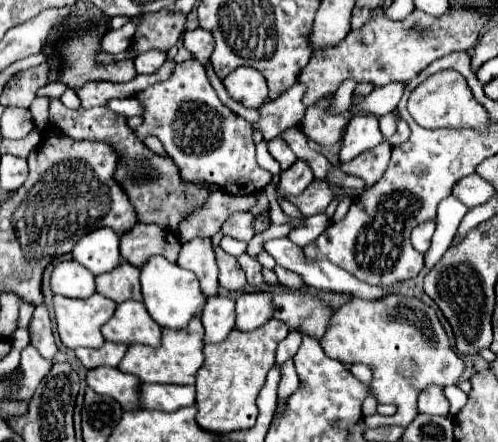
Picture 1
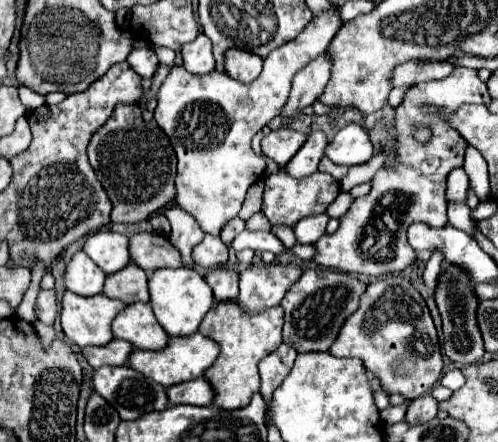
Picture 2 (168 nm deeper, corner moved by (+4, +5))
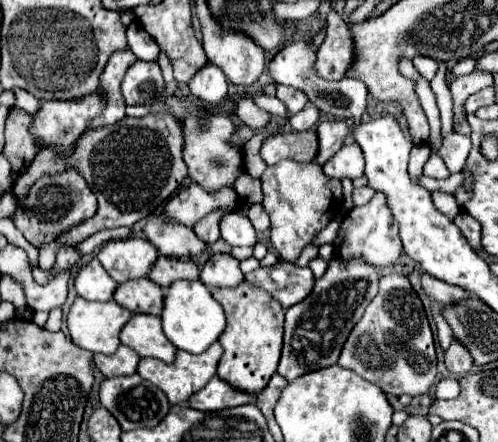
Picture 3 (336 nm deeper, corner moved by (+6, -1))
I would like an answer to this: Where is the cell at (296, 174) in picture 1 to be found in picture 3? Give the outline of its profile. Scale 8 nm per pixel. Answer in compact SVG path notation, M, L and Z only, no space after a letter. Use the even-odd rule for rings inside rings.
M324 121L318 125L320 135L320 151L316 157L318 165L324 165L346 141L350 135L350 127L346 121Z

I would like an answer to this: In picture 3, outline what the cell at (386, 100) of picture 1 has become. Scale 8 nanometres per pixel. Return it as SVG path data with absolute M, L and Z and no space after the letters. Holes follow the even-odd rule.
M466 57L462 61L458 61L454 67L452 67L452 73L454 75L464 75L464 73L470 73L476 69L476 63L478 63L478 57Z

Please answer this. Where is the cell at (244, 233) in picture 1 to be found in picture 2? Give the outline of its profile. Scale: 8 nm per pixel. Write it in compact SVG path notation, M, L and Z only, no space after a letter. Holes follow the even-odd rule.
M256 213L256 215L252 215L252 217L246 221L246 229L248 229L248 231L258 231L258 229L268 231L270 227L272 227L270 221L268 221L262 213Z

